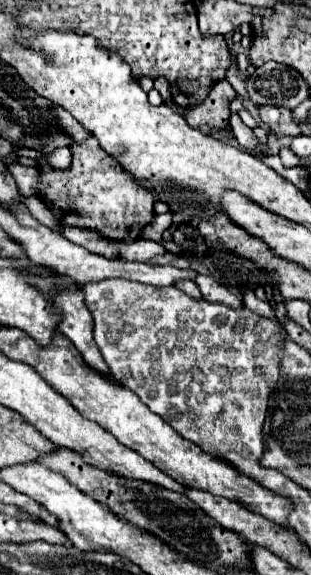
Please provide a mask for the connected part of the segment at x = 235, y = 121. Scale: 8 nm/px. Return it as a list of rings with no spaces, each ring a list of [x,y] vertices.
[[[232,113],[232,117],[230,117],[230,129],[234,131],[236,141],[240,143],[240,147],[244,147],[244,151],[248,151],[250,155],[254,155],[256,149],[258,149],[258,139],[254,137],[252,129],[246,127],[236,113]]]

